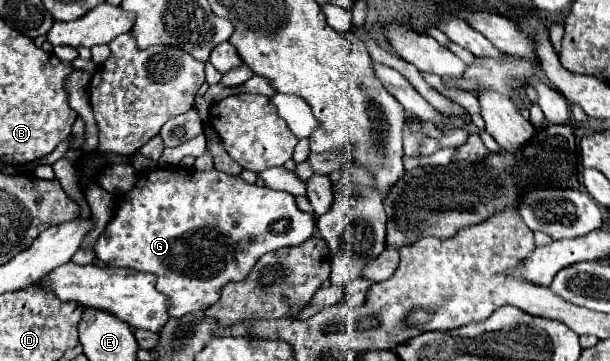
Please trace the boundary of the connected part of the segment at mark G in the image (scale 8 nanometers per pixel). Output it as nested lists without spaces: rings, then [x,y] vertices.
[[[184,167],[154,169],[140,175],[134,189],[124,193],[104,233],[98,237],[96,257],[112,267],[132,267],[154,273],[158,277],[158,291],[170,297],[170,317],[182,317],[192,311],[214,305],[220,291],[230,281],[242,281],[254,261],[278,247],[302,245],[314,235],[316,217],[296,207],[290,193],[258,187],[242,181],[236,175],[222,171],[196,171]]]

